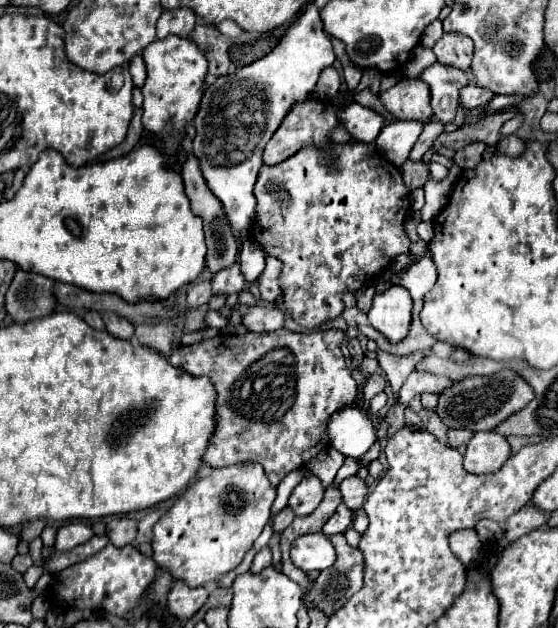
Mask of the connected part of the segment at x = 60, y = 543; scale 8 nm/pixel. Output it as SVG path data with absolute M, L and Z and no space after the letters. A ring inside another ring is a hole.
M77 521L77 523L67 523L65 527L59 529L57 533L57 541L55 541L55 549L73 549L81 543L87 543L89 539L93 537L93 529L91 525L83 523L83 521Z

